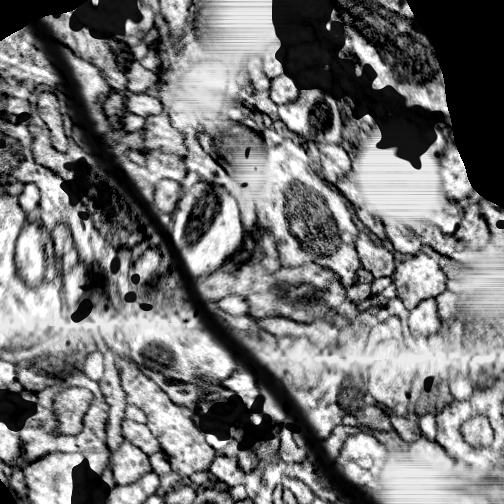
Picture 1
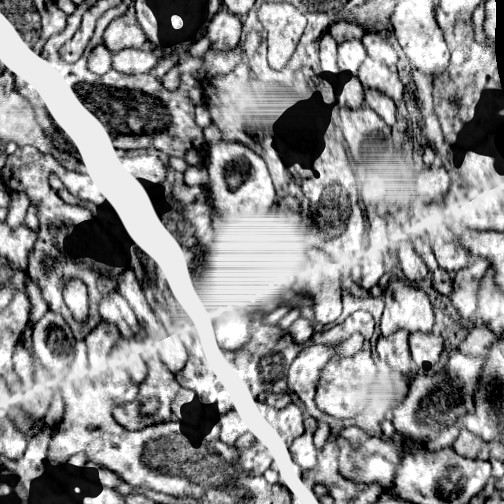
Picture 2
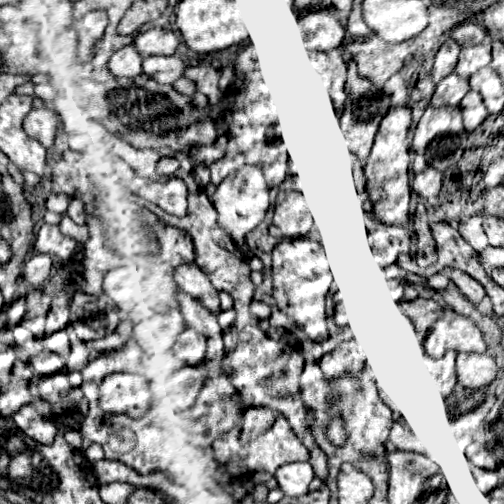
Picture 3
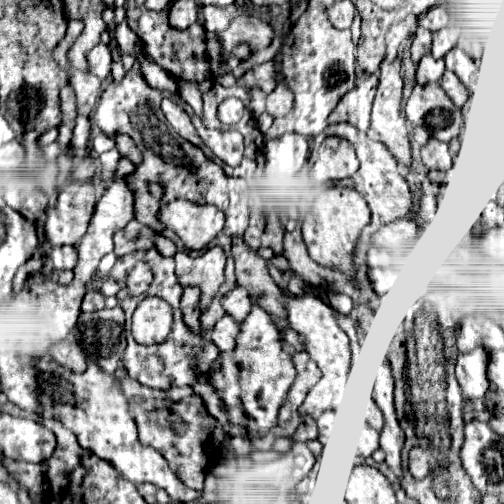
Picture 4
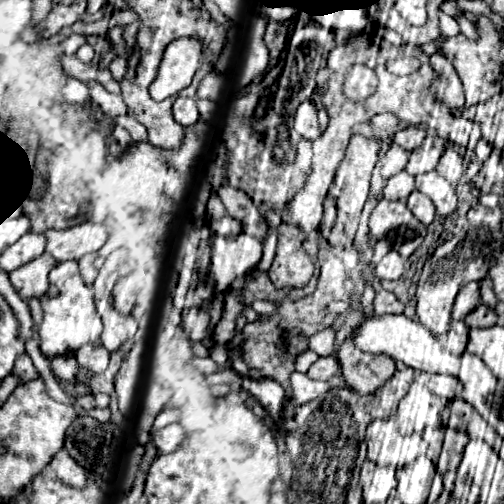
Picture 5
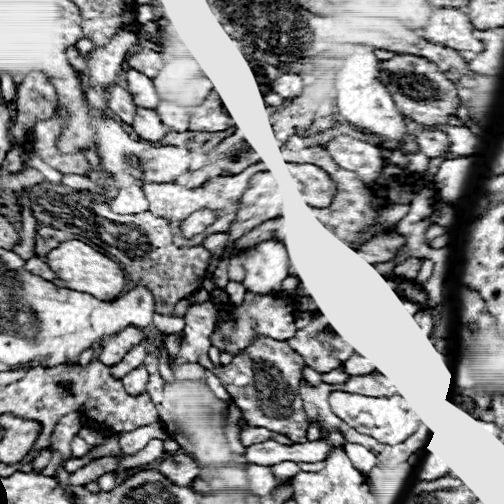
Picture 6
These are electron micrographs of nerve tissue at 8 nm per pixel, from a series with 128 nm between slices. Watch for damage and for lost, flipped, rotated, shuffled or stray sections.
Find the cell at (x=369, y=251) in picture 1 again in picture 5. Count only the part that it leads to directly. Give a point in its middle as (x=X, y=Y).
(x=305, y=390)

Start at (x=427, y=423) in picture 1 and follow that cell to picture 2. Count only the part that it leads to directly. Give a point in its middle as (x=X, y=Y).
(x=322, y=435)

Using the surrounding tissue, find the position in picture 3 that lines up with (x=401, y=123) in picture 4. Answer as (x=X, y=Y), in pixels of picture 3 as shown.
(x=400, y=154)

